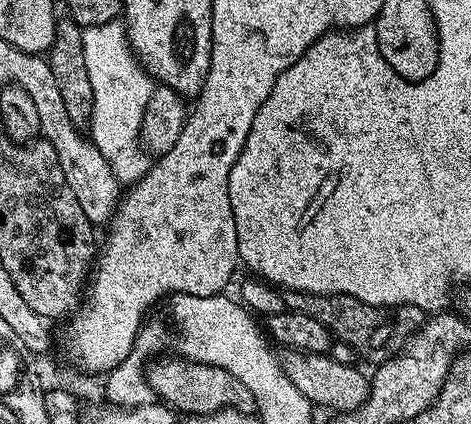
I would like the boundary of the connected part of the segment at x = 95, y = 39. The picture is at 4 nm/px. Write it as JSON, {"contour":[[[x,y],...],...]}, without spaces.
{"contour":[[[123,20],[102,23],[83,32],[82,47],[85,48],[87,74],[94,93],[90,140],[110,163],[116,180],[131,187],[144,178],[150,164],[149,154],[142,151],[140,144],[140,128],[154,82],[132,52]]]}

